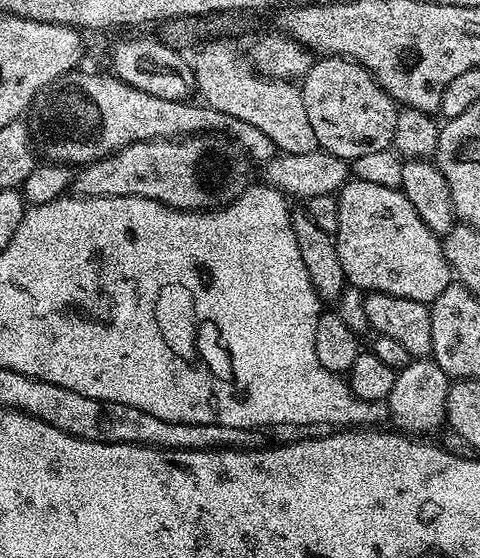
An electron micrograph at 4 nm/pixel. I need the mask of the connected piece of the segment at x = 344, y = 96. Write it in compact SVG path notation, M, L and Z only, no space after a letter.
M323 56L312 63L301 81L305 118L313 126L316 145L345 161L392 147L397 105L365 66L346 56Z

